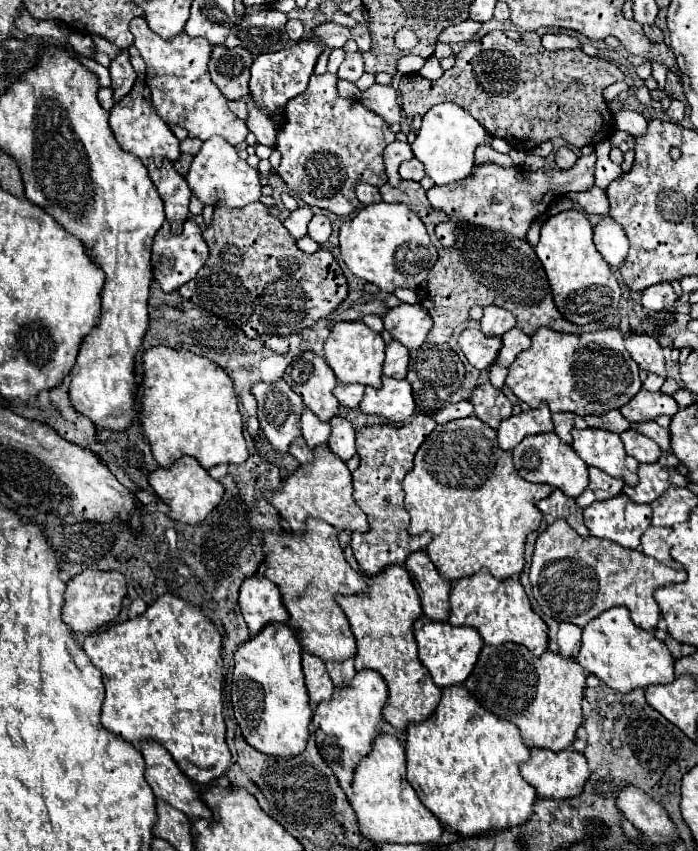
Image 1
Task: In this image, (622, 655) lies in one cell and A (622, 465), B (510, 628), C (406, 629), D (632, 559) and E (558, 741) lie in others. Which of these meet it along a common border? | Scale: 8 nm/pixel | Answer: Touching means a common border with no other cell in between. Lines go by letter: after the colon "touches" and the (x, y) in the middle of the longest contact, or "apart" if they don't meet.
A: apart
B: apart
C: apart
D: touches (630, 618)
E: touches (579, 664)

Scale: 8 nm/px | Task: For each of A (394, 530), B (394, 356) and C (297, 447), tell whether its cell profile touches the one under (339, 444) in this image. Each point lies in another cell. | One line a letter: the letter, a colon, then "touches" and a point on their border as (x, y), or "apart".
A: touches (355, 442)
B: apart
C: apart

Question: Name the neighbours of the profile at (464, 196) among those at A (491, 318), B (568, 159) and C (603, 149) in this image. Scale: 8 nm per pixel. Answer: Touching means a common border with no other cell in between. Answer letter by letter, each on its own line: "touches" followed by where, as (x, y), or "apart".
A: apart
B: touches (569, 167)
C: touches (594, 168)

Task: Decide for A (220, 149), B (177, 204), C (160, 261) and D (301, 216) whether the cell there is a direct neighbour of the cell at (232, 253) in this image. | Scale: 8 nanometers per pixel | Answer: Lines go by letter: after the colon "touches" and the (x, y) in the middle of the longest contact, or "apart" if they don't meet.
A: touches (237, 207)
B: apart
C: touches (203, 265)
D: touches (288, 232)

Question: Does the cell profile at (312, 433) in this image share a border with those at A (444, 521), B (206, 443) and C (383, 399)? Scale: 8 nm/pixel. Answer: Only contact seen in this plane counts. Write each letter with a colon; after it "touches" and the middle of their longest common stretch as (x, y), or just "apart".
A: apart
B: apart
C: apart

